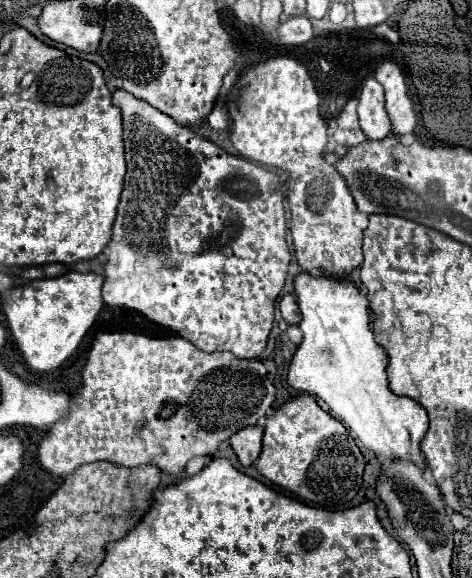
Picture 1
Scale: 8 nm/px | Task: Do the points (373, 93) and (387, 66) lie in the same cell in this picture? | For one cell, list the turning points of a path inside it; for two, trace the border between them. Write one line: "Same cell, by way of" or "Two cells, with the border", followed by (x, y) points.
Two cells, with the border (374, 76), (385, 91), (385, 110), (387, 111), (388, 117), (391, 121), (392, 133)

